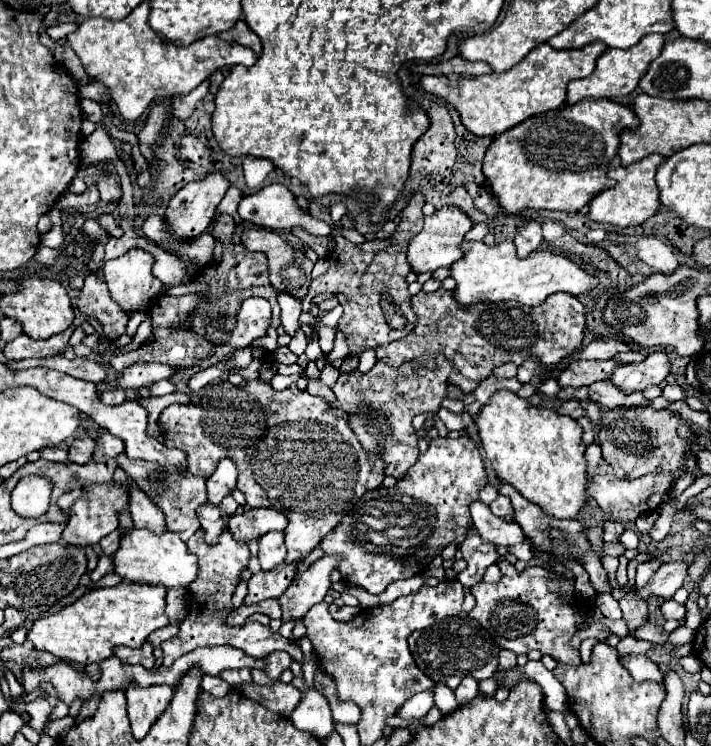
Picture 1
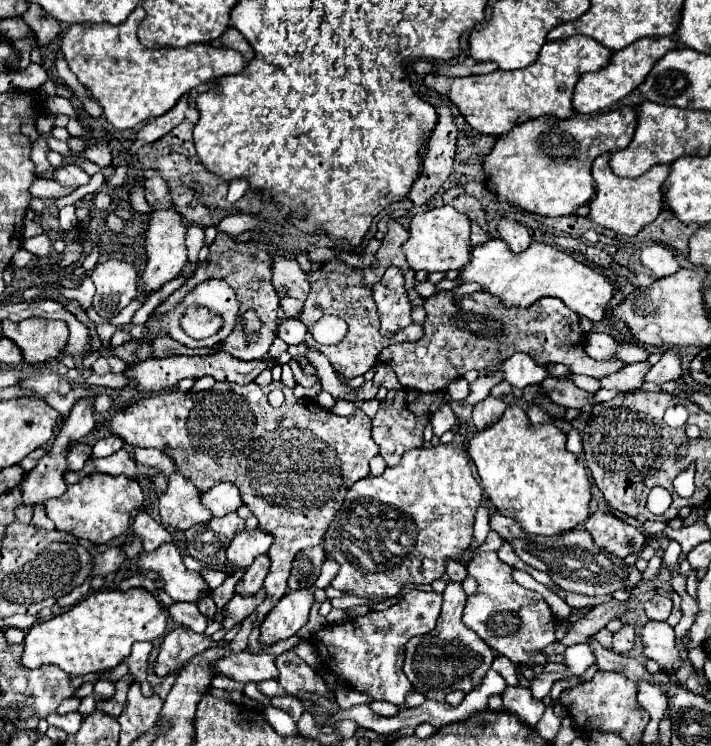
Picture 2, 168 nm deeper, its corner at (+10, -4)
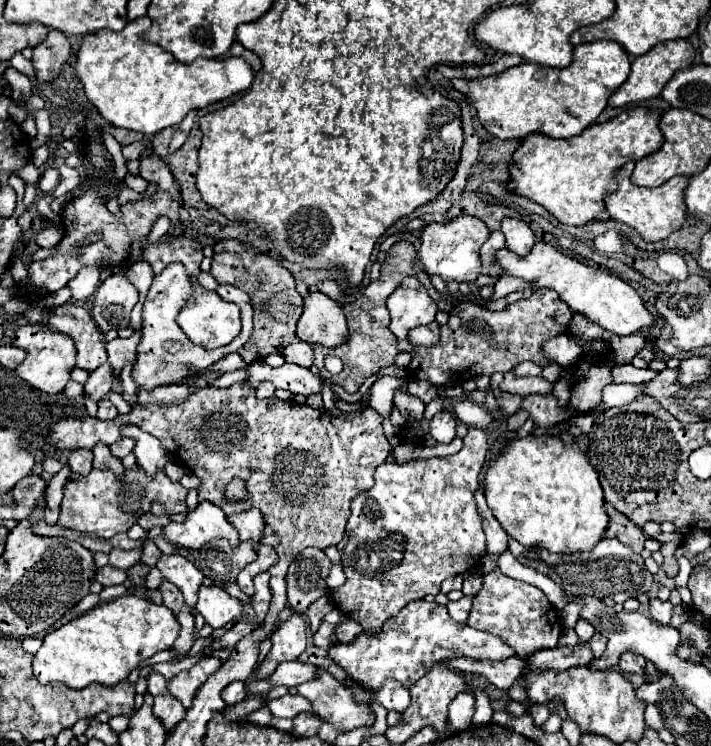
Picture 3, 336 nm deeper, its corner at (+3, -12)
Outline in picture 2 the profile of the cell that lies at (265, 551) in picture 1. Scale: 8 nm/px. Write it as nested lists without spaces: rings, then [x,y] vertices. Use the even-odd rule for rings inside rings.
[[[265,554],[257,556],[255,562],[251,564],[251,568],[245,572],[245,576],[241,578],[241,582],[237,584],[235,592],[239,596],[255,596],[261,590],[267,572],[269,572],[269,558]]]

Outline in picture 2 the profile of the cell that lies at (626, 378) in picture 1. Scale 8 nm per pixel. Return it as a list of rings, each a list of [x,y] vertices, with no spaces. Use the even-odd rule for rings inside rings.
[[[667,350],[663,354],[663,358],[647,372],[645,380],[655,382],[655,384],[665,384],[671,380],[677,380],[683,376],[683,368],[681,368],[681,356],[675,350]]]

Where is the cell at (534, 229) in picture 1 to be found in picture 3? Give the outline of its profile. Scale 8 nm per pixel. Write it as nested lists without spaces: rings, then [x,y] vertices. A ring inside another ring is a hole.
[[[504,218],[500,224],[500,230],[506,236],[506,248],[516,252],[518,256],[526,256],[536,244],[534,232],[518,218]]]

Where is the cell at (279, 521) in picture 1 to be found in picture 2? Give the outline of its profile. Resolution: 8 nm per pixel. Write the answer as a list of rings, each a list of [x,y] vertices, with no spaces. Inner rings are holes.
[[[255,528],[255,530],[243,530],[229,544],[229,548],[227,548],[227,560],[237,570],[247,570],[249,564],[253,564],[253,560],[257,556],[267,554],[271,542],[273,542],[271,536],[265,534],[265,532],[261,532],[259,528]]]

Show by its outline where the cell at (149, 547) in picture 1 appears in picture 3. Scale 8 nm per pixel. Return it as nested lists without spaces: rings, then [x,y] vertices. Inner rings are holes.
[[[200,586],[198,602],[194,608],[212,628],[222,628],[242,614],[242,602],[232,598],[218,586]]]

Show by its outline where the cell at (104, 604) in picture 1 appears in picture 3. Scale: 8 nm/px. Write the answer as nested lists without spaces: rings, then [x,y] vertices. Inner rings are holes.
[[[134,594],[120,596],[50,632],[34,654],[34,676],[44,684],[62,682],[72,690],[82,690],[92,682],[114,686],[126,680],[142,660],[172,648],[178,630],[180,624],[174,612],[164,604]]]

